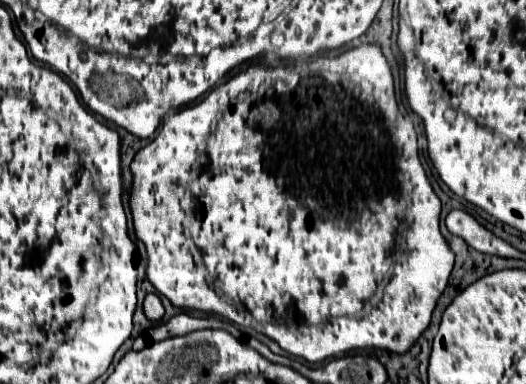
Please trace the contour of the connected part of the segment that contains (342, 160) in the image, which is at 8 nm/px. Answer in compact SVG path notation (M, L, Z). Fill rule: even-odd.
M360 44L352 50L346 50L342 52L340 56L336 58L312 58L308 62L294 62L290 66L278 66L278 68L268 68L268 66L262 66L262 64L256 64L256 66L250 66L246 68L244 72L232 76L228 82L224 82L222 86L214 88L206 98L202 98L200 102L196 104L190 104L190 106L184 106L176 112L172 112L170 116L164 118L160 130L158 130L158 136L148 144L144 146L134 162L132 162L132 174L134 174L134 184L132 184L132 196L130 196L130 208L132 208L132 218L134 218L134 230L136 230L136 236L146 244L146 252L148 252L148 268L146 268L146 274L148 274L148 280L154 284L154 288L164 294L174 306L178 308L192 308L192 310L202 310L202 312L210 312L210 314L220 314L224 318L228 318L230 322L238 324L238 326L248 326L248 328L254 328L256 332L262 332L266 334L268 338L272 338L274 342L278 342L286 352L294 354L294 356L300 356L312 364L318 364L318 362L326 362L330 358L338 358L338 356L344 356L346 352L350 350L356 350L356 348L384 348L384 350L390 350L390 352L396 352L396 354L402 354L406 350L412 348L412 344L418 340L418 336L428 328L430 324L430 316L432 316L432 310L436 306L436 300L440 298L440 294L444 292L446 284L448 284L448 276L454 268L454 254L450 252L448 248L448 242L442 238L440 234L440 200L438 196L432 192L432 186L424 174L424 168L418 160L418 152L416 148L408 148L408 144L402 144L400 142L400 136L398 136L398 122L402 122L402 116L400 116L400 110L398 110L398 104L396 104L396 98L394 98L394 82L392 82L392 72L390 72L390 66L386 62L386 58L382 56L380 52L380 46L376 44ZM402 250L400 258L394 262L394 252Z

